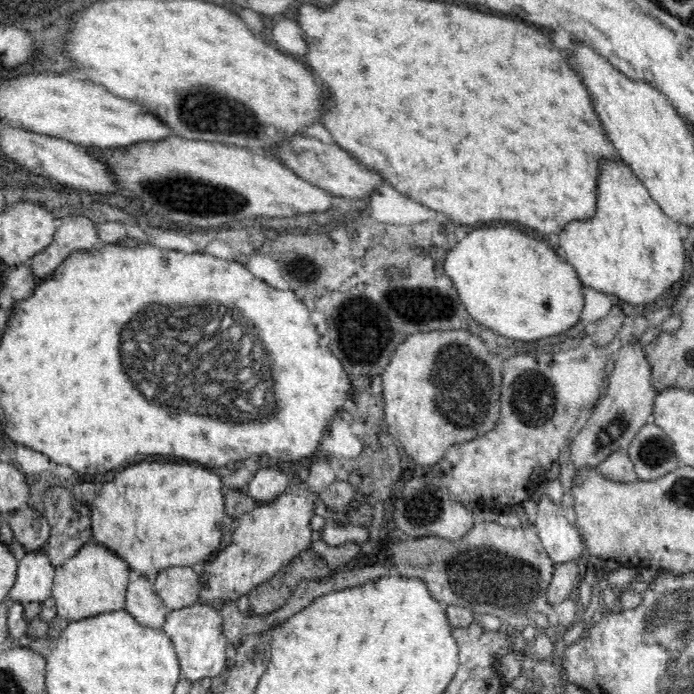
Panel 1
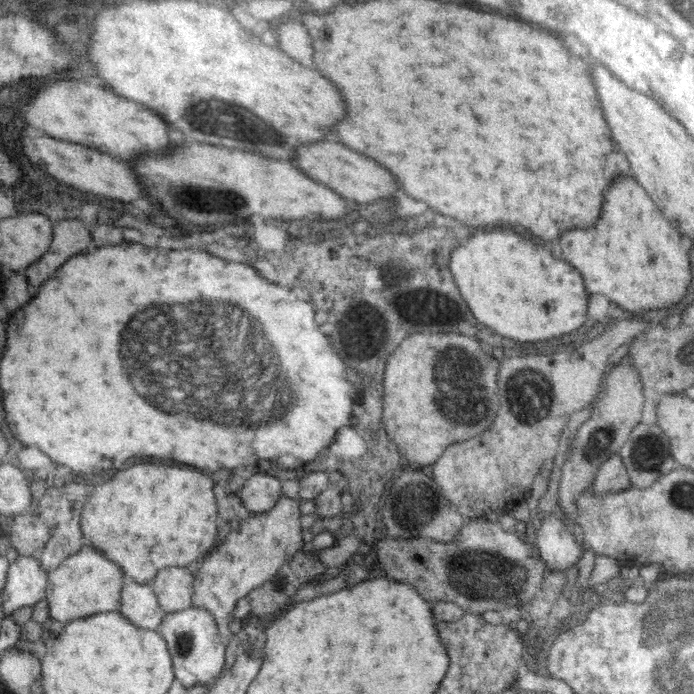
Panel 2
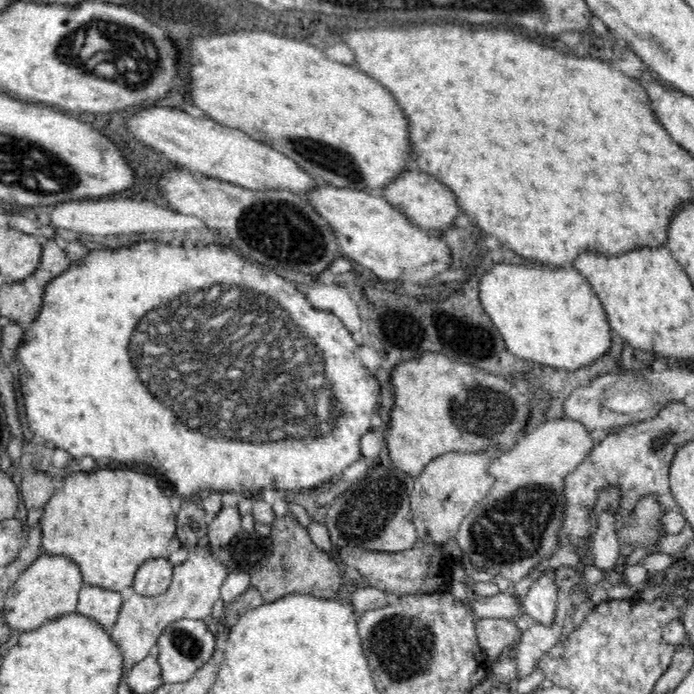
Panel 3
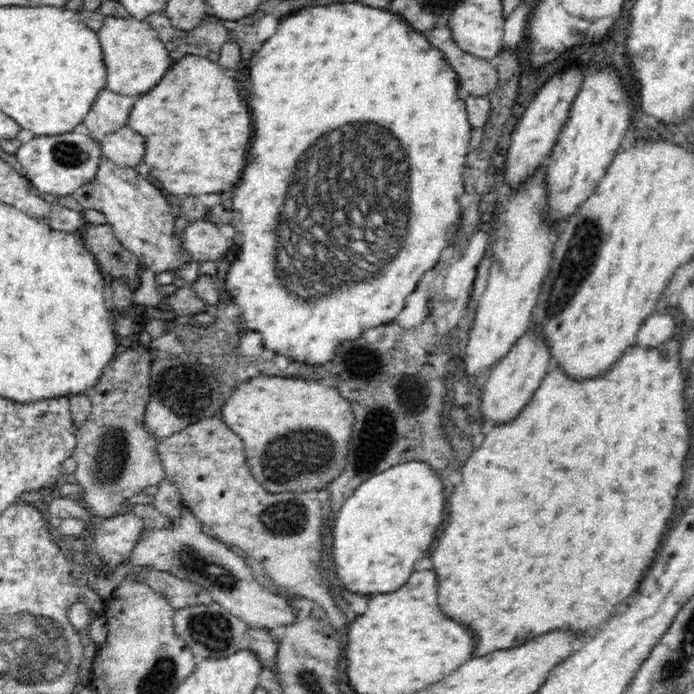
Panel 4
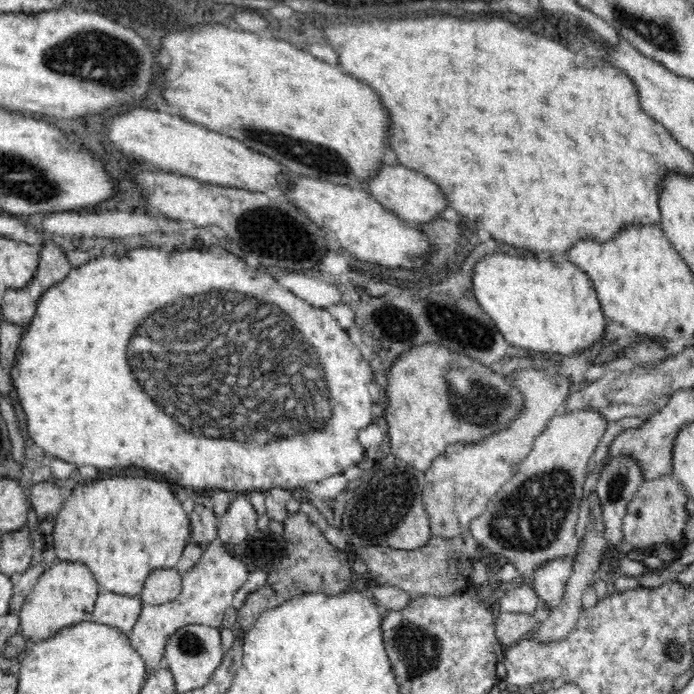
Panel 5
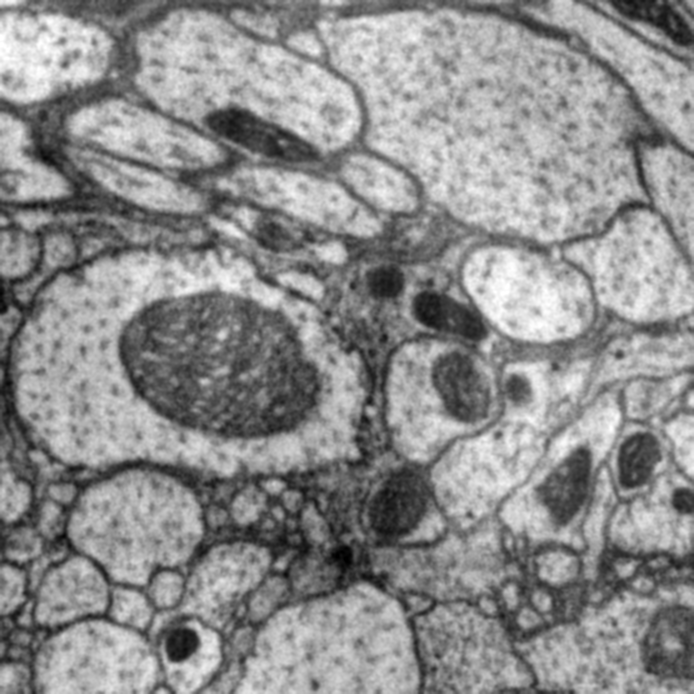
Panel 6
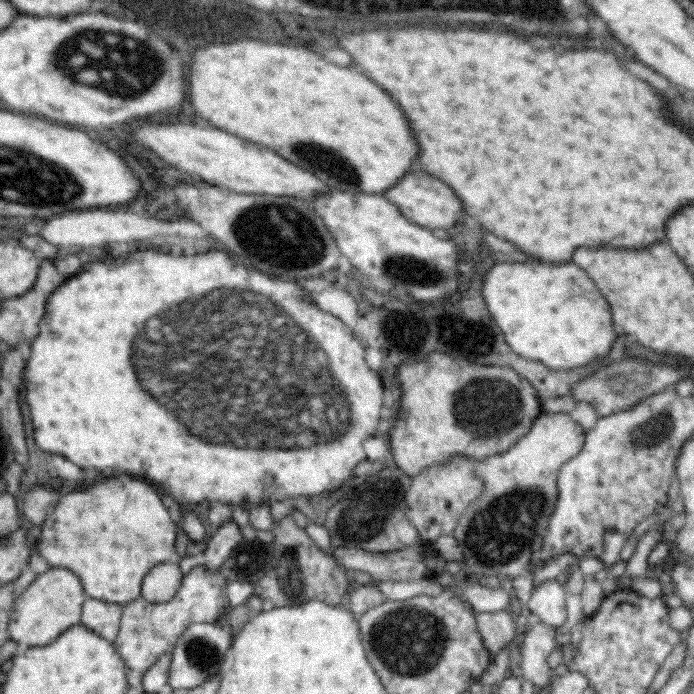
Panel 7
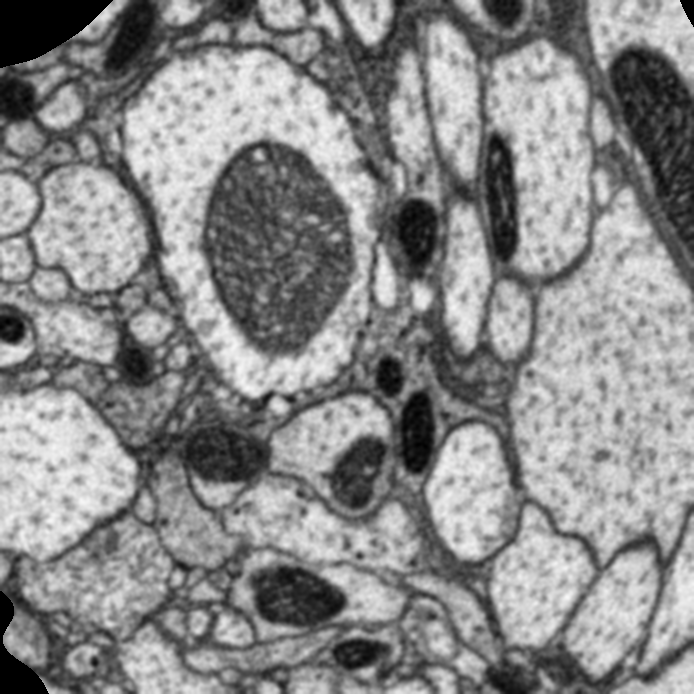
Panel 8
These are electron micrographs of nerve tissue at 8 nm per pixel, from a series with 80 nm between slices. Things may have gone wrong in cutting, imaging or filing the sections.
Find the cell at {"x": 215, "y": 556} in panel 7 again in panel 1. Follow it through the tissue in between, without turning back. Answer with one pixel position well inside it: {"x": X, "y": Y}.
{"x": 269, "y": 484}

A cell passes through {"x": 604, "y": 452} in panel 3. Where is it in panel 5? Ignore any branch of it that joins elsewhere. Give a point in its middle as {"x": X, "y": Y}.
{"x": 652, "y": 445}

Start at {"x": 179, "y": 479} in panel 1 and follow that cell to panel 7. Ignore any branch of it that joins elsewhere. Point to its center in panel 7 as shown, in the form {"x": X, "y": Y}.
{"x": 111, "y": 535}

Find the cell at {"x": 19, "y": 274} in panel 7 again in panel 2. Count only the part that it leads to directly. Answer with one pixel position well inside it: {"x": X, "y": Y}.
{"x": 17, "y": 243}

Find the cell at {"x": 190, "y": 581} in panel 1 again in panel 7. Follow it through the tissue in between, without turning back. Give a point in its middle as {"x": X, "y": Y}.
{"x": 160, "y": 585}

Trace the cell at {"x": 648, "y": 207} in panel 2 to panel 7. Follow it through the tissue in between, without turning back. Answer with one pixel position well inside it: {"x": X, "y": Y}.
{"x": 654, "y": 300}

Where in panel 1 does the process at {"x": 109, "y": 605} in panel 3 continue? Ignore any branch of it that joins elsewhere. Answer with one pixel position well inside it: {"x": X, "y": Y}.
{"x": 143, "y": 602}

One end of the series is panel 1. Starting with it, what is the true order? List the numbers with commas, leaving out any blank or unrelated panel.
1, 2, 4, 6, 8, 5, 3, 7

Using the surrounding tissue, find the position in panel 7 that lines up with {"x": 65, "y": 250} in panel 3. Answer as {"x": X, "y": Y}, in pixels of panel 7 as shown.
{"x": 62, "y": 260}

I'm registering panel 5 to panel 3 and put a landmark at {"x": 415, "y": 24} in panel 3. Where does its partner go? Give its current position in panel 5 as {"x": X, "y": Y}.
{"x": 403, "y": 22}

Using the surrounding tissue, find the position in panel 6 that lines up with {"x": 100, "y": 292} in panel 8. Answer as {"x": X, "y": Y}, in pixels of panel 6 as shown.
{"x": 191, "y": 546}

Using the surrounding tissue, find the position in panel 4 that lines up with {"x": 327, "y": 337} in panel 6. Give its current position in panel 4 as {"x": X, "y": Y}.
{"x": 359, "y": 328}

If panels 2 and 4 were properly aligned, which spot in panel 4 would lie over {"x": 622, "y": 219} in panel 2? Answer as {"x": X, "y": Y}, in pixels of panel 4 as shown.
{"x": 448, "y": 633}

